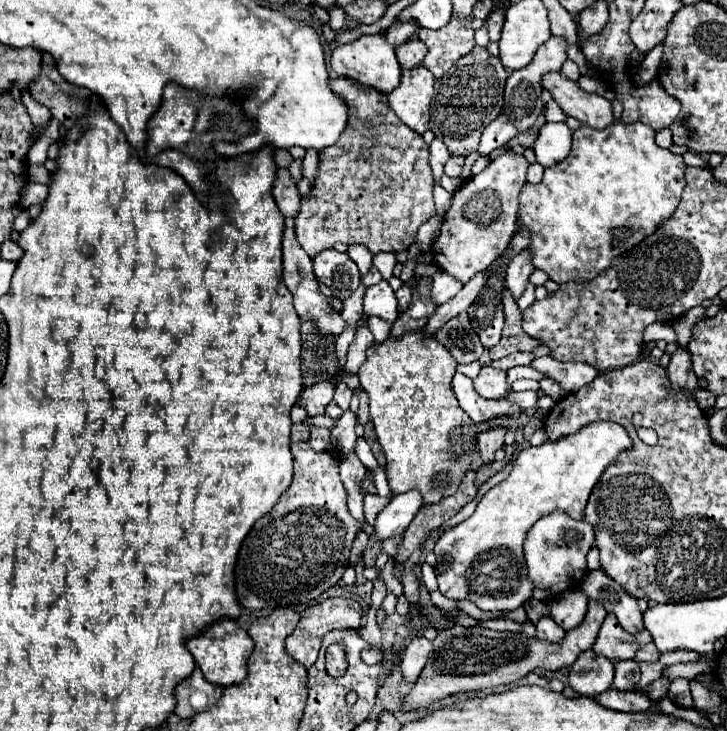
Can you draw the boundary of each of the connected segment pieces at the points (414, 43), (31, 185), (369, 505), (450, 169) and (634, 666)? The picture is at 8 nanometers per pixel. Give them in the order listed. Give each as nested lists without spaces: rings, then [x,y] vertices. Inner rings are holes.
[[[412,38],[406,44],[402,44],[400,48],[396,48],[396,56],[398,56],[398,62],[402,68],[420,66],[426,54],[428,54],[428,48],[424,46],[424,42],[420,42],[420,38]]]
[[[28,182],[22,190],[22,198],[20,198],[20,206],[28,208],[32,204],[40,204],[46,198],[46,184],[36,184],[36,182]]]
[[[364,494],[364,514],[366,514],[366,522],[372,526],[372,522],[376,520],[376,514],[388,504],[386,498],[380,498],[378,494]]]
[[[450,156],[450,160],[448,160],[446,166],[444,166],[444,174],[446,174],[446,176],[460,176],[462,166],[464,166],[464,158],[460,158],[460,156]]]
[[[624,660],[616,662],[616,674],[614,674],[614,688],[618,690],[630,690],[638,686],[640,682],[640,666],[636,660]]]

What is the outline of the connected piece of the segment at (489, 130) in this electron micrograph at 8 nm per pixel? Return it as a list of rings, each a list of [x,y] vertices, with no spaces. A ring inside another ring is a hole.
[[[498,116],[492,124],[488,124],[482,132],[482,138],[480,138],[480,146],[478,146],[478,152],[480,156],[488,156],[492,150],[508,144],[514,136],[518,134],[518,130],[514,128],[512,122],[508,122],[508,118],[502,118]]]

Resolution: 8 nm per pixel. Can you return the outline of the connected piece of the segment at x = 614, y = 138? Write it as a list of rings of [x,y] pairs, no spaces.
[[[616,122],[616,124],[610,124],[608,128],[602,128],[602,130],[592,130],[588,126],[580,126],[578,130],[572,132],[572,150],[570,154],[544,170],[544,178],[540,184],[530,184],[526,182],[518,200],[520,200],[520,208],[518,208],[518,222],[522,228],[526,228],[530,232],[530,246],[526,248],[526,252],[530,254],[532,258],[532,264],[534,268],[540,268],[544,270],[554,282],[558,284],[564,284],[564,282],[588,282],[592,278],[596,278],[596,274],[600,274],[602,270],[606,270],[608,266],[612,266],[614,258],[620,256],[622,252],[628,250],[628,244],[630,248],[634,248],[638,242],[642,242],[646,236],[650,236],[664,220],[668,220],[678,202],[680,202],[680,194],[682,194],[682,188],[684,188],[684,160],[680,154],[672,154],[670,150],[666,148],[660,148],[654,140],[654,130],[650,126],[644,126],[644,124],[624,124],[624,122]]]

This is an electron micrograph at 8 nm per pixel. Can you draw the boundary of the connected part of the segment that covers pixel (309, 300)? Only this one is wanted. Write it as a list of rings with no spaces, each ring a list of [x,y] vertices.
[[[286,218],[286,230],[284,230],[284,238],[282,238],[282,252],[284,252],[284,272],[282,272],[282,278],[284,278],[288,290],[294,296],[294,308],[296,308],[298,316],[302,320],[314,320],[322,334],[334,334],[338,338],[338,334],[344,330],[344,320],[340,316],[340,312],[332,310],[332,306],[328,304],[328,298],[324,294],[320,294],[316,276],[312,272],[312,260],[310,260],[310,256],[302,250],[302,246],[296,240],[296,226],[294,226],[292,218]]]

